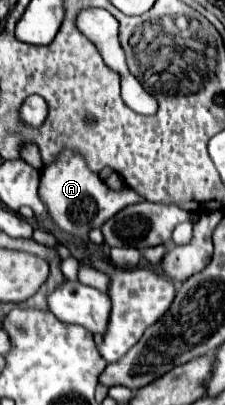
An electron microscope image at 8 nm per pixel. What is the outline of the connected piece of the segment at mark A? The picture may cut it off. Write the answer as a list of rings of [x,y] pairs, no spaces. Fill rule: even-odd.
[[[71,149],[61,151],[59,157],[49,167],[43,169],[39,183],[39,197],[49,209],[53,223],[57,223],[63,231],[75,237],[83,237],[91,229],[101,227],[123,207],[143,201],[143,197],[135,195],[135,191],[129,191],[129,187],[125,187],[123,191],[111,191],[93,171],[89,171],[85,157]]]

